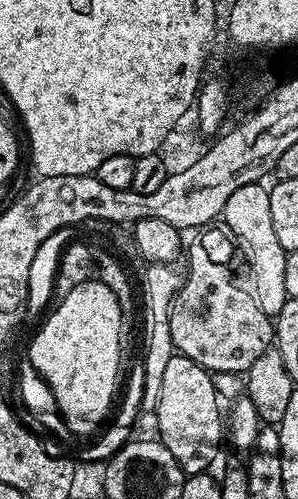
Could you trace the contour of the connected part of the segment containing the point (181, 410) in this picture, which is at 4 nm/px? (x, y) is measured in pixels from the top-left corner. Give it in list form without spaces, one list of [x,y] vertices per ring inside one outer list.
[[[173,356],[162,372],[162,388],[154,399],[156,405],[156,426],[160,429],[159,441],[178,460],[185,475],[202,474],[216,458],[222,442],[222,406],[216,399],[213,375],[203,370],[194,360]]]

